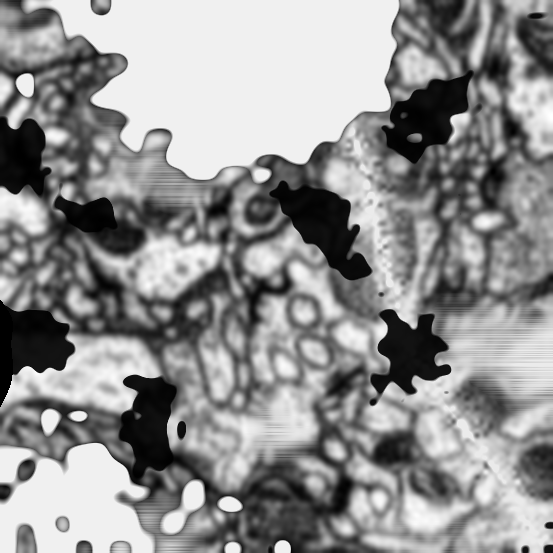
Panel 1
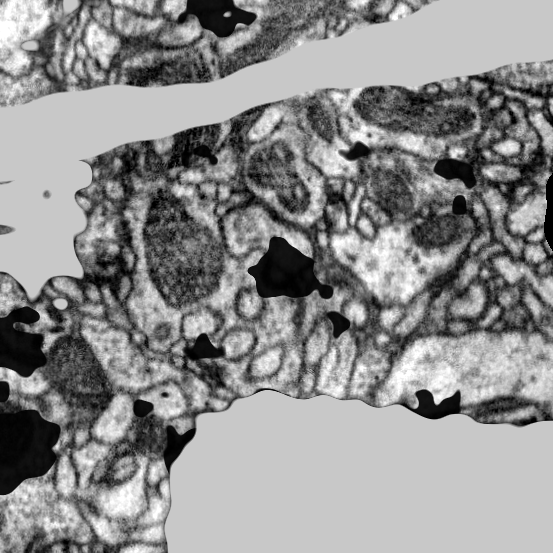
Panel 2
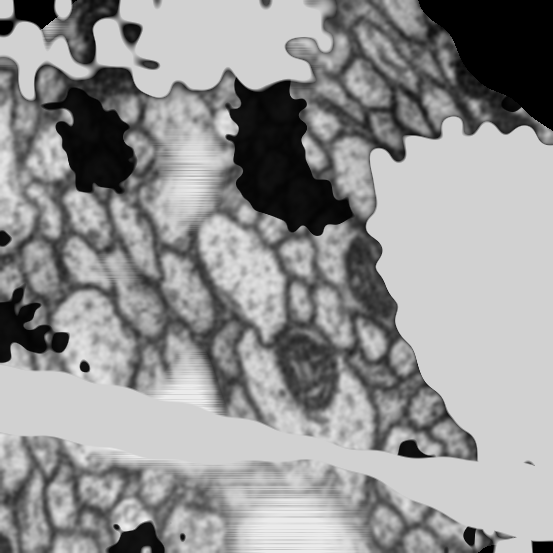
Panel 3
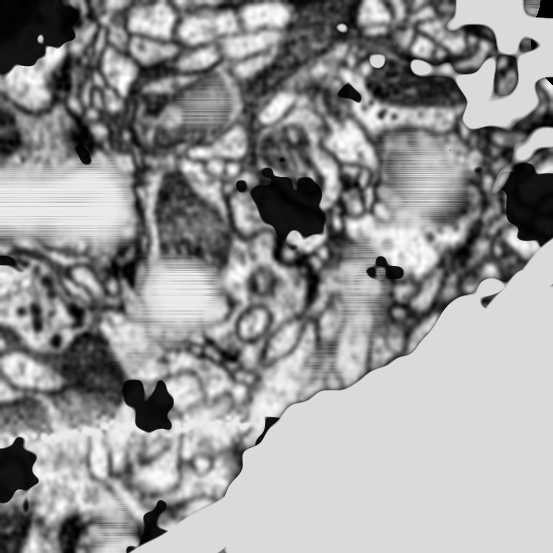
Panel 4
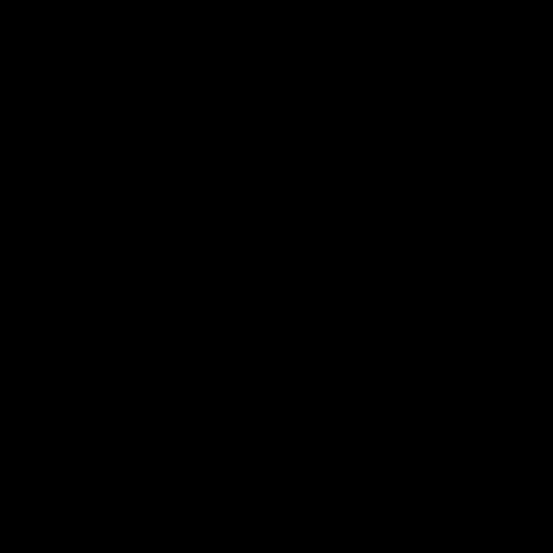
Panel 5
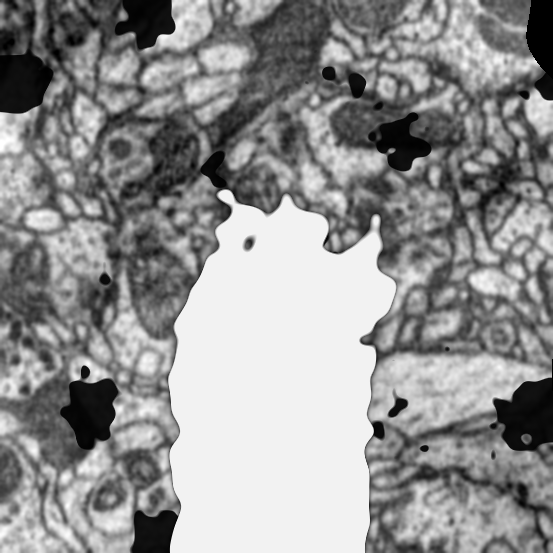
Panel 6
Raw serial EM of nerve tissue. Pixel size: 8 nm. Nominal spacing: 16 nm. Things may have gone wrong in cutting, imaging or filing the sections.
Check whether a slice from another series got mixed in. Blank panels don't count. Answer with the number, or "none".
3

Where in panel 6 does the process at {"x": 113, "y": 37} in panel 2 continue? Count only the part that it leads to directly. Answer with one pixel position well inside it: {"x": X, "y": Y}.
{"x": 89, "y": 120}

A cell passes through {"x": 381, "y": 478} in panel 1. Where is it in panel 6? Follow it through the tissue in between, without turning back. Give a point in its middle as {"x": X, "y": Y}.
{"x": 158, "y": 497}

